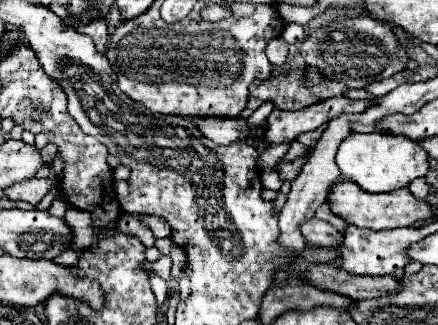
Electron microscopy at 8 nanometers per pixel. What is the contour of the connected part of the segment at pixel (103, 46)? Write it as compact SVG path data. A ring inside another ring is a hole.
M71 16L69 20L71 20L71 24L75 26L77 32L87 34L87 36L93 40L97 52L103 54L103 52L107 50L107 24L105 24L103 18L101 18L101 20L93 20L93 22L89 22L89 24L81 24L75 16Z

